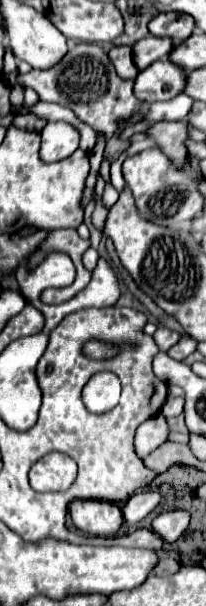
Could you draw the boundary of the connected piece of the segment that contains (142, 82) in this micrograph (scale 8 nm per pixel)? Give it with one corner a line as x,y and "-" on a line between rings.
159,59
159,63
153,63
135,79
135,95
143,103
169,101
181,95
185,91
185,85
187,71
169,59

